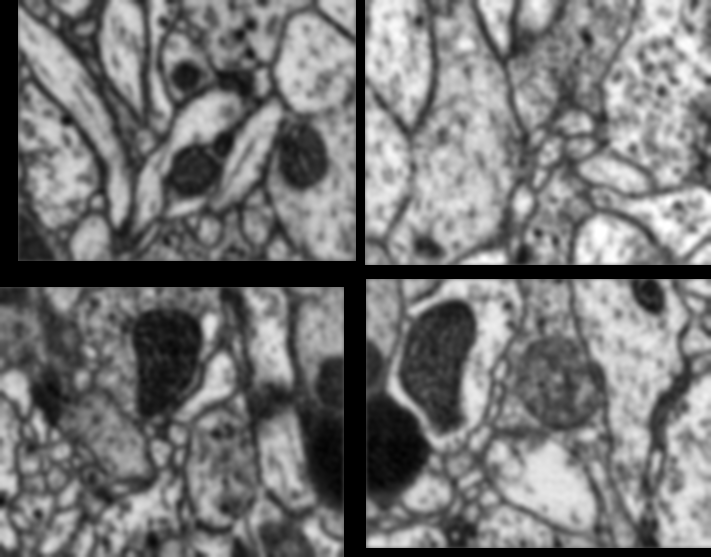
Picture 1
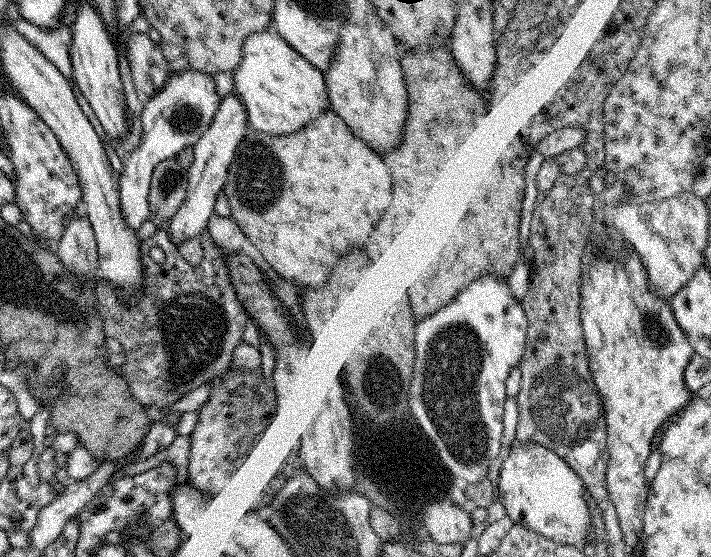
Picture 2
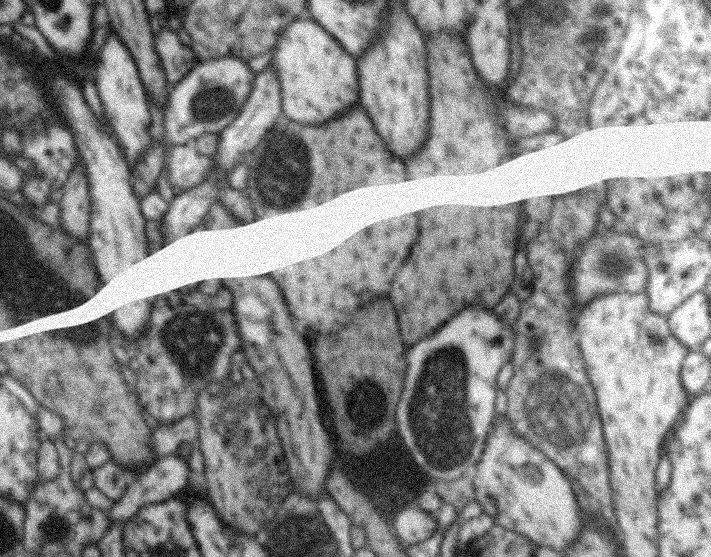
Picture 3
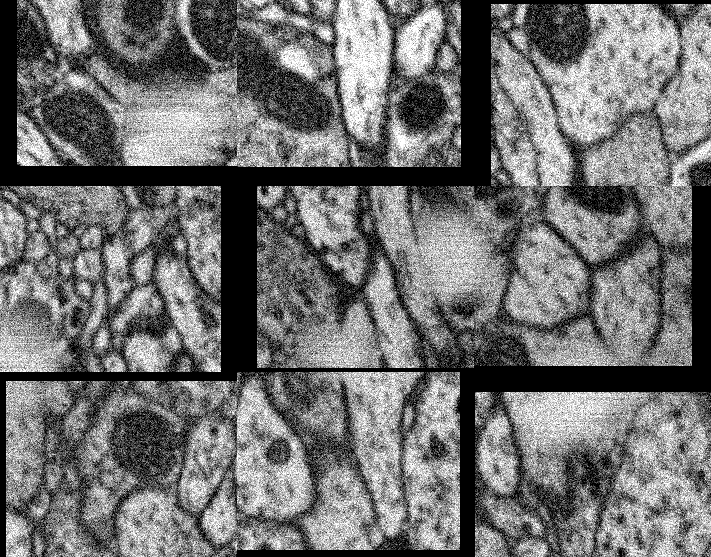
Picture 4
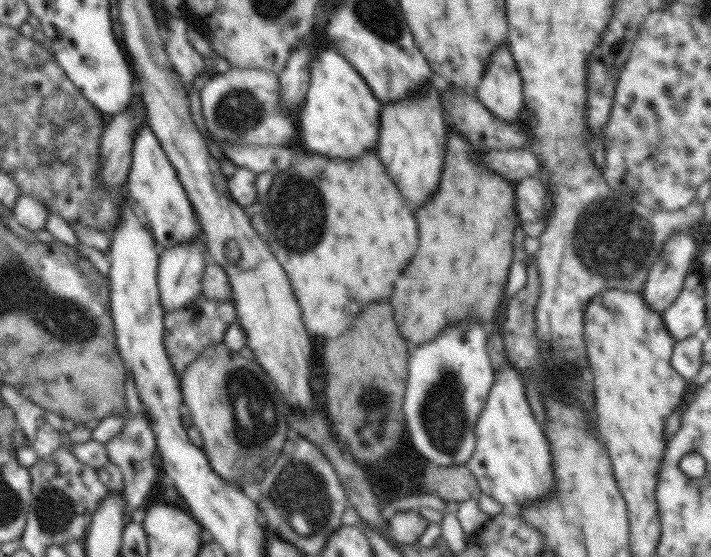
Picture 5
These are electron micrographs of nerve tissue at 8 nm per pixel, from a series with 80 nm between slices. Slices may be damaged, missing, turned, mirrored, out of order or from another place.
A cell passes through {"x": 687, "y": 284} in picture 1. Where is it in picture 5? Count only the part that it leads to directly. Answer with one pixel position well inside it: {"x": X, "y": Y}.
{"x": 688, "y": 314}

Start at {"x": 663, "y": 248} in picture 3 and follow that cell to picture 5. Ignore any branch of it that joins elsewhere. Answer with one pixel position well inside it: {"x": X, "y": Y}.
{"x": 666, "y": 279}

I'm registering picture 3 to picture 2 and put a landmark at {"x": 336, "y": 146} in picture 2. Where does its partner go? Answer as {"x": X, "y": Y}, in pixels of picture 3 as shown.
{"x": 359, "y": 132}

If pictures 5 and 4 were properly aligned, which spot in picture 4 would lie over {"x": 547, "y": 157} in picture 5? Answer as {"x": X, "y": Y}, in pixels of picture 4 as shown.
{"x": 547, "y": 547}

